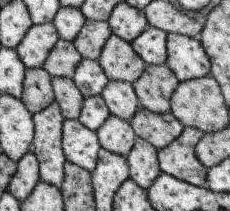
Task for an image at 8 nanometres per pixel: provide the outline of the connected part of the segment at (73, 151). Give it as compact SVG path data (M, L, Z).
M64 119L62 149L67 161L91 172L102 146L96 131L87 128L79 119Z

